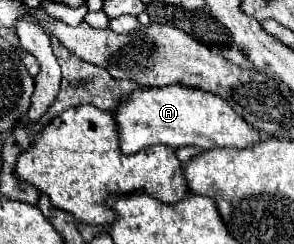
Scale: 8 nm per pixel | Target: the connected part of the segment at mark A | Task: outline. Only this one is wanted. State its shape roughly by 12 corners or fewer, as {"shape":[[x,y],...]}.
{"shape":[[187,86],[137,88],[113,118],[119,148],[247,148],[259,132]]}

